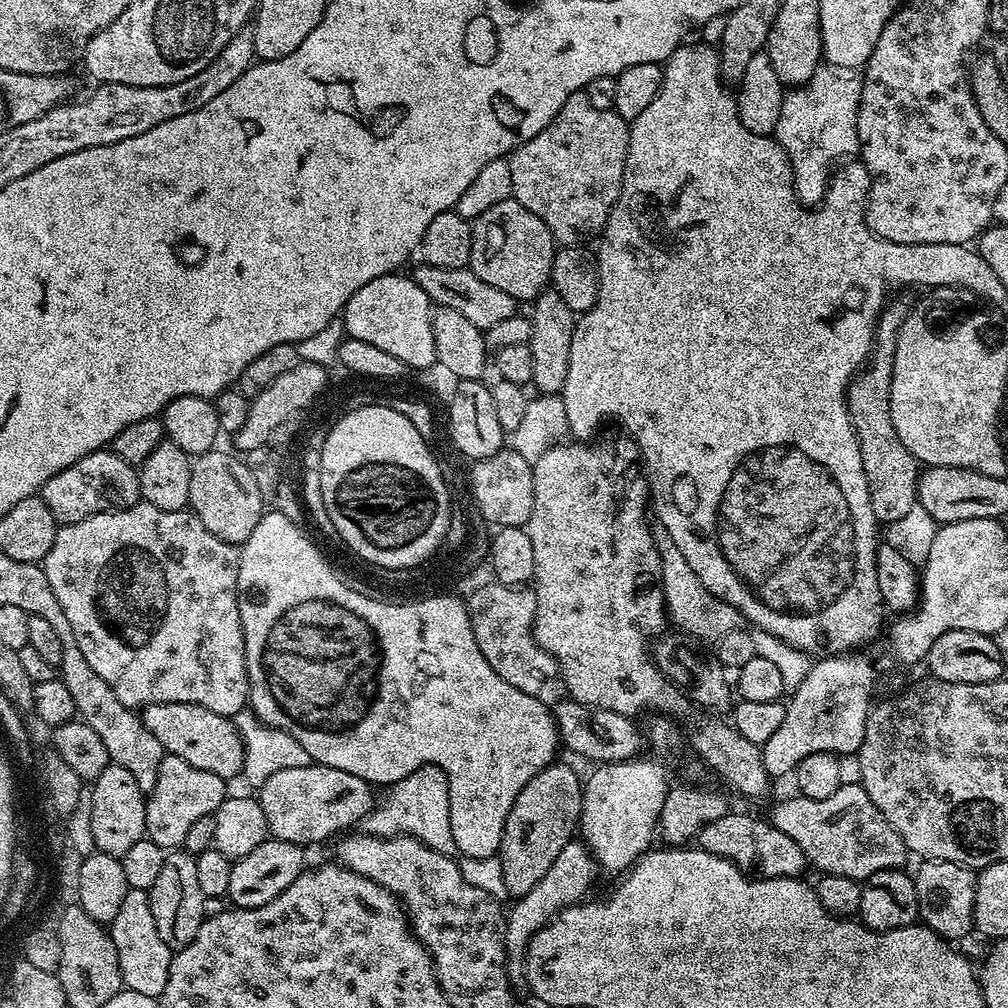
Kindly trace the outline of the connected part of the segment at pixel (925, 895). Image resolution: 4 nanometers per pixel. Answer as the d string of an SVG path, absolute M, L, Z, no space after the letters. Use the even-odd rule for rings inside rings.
M925 860L914 872L913 886L916 891L917 913L924 927L934 930L949 942L960 942L964 935L973 931L974 890L976 872L954 862Z

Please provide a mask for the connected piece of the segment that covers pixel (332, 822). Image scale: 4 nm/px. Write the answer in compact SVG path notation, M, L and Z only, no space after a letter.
M309 762L306 766L294 766L290 770L272 772L270 778L266 778L266 782L259 785L258 799L262 806L262 814L266 814L266 826L268 827L271 839L281 840L282 842L294 842L301 846L309 846L308 844L320 844L323 840L330 839L335 832L341 831L340 833L343 833L345 830L348 830L343 830L343 828L348 828L351 824L359 825L361 821L363 821L366 813L371 812L374 807L374 795L372 796L372 792L374 792L373 785L366 783L362 778L354 778L354 774L346 774L346 770L334 770L333 768L328 768L324 764Z

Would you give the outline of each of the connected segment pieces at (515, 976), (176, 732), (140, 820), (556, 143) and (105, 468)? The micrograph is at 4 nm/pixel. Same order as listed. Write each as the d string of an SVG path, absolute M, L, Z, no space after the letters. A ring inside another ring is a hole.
M574 838L562 851L558 858L554 858L550 870L546 870L542 882L530 890L530 894L519 897L512 909L507 909L506 923L504 926L504 945L508 951L508 978L513 985L520 986L525 983L524 955L528 952L528 944L562 909L571 904L581 903L589 895L588 890L592 886L592 879L598 873L596 857L588 847L584 845L583 839ZM588 892L588 893L587 893Z
M158 702L146 706L139 713L140 721L162 742L165 753L182 758L182 762L190 762L190 766L198 766L198 770L210 770L210 774L218 774L225 782L232 782L235 776L239 777L244 770L244 743L236 729L235 719L214 714L214 710L206 710L206 706L197 704L183 704L182 702Z
M108 763L106 770L91 781L90 821L93 823L93 836L96 851L111 856L124 856L134 842L146 836L146 793L140 789L137 780L124 769L114 763Z
M584 91L570 94L558 110L558 114L530 142L517 148L507 157L510 174L514 178L512 194L522 202L530 214L538 214L542 222L552 231L552 236L564 246L580 246L591 238L599 237L604 231L608 215L620 197L620 187L624 181L624 167L628 153L629 125L615 110L598 110L586 98Z
M114 451L91 452L74 462L74 466L66 466L66 470L54 474L38 495L50 506L50 514L54 514L57 525L73 524L99 512L117 512L141 503L140 474L137 465L118 458Z

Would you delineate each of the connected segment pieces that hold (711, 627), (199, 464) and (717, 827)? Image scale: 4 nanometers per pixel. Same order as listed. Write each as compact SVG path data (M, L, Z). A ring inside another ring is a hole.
M653 527L655 546L658 550L659 560L662 562L661 584L664 590L665 609L669 619L679 627L681 633L687 637L714 644L722 638L722 635L730 630L738 630L747 625L747 620L741 612L729 603L724 603L716 596L712 596L705 587L698 582L697 576L690 568L686 558L682 558L682 550L674 543L674 538L664 527Z
M220 451L203 452L192 460L188 508L198 518L198 522L210 530L210 534L222 538L222 542L242 546L250 534L254 534L254 526L258 526L264 517L266 505L247 463L231 451Z
M730 810L722 818L714 818L696 835L695 843L710 854L718 854L734 866L753 878L786 878L787 876L803 877L804 868L809 867L806 857L802 854L802 846L790 838L790 834L782 834L767 819L759 820L756 816L747 816L744 812Z

